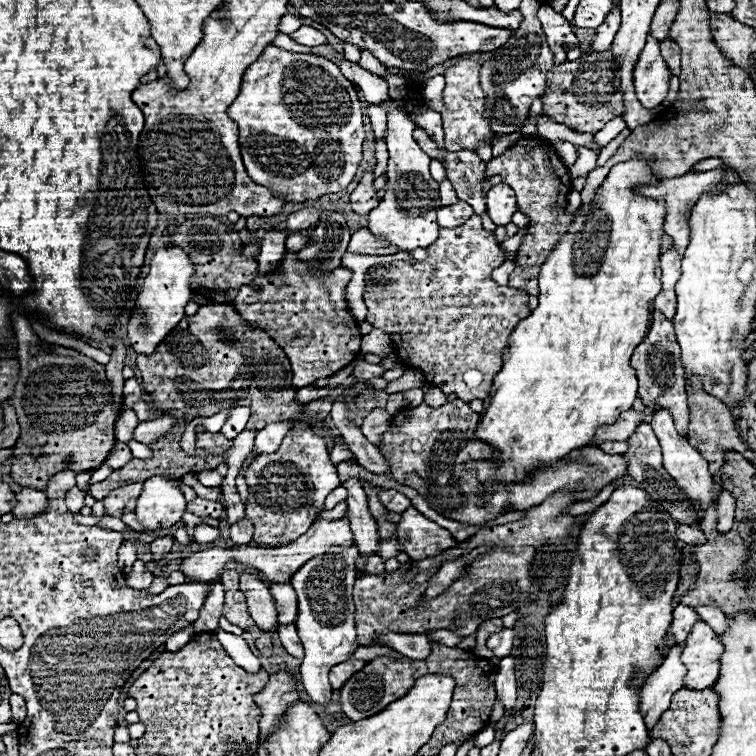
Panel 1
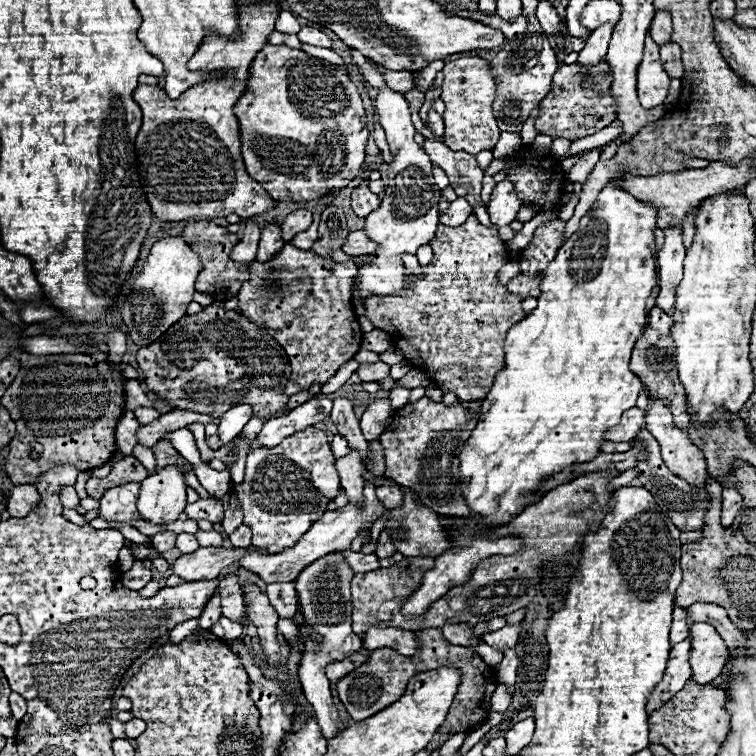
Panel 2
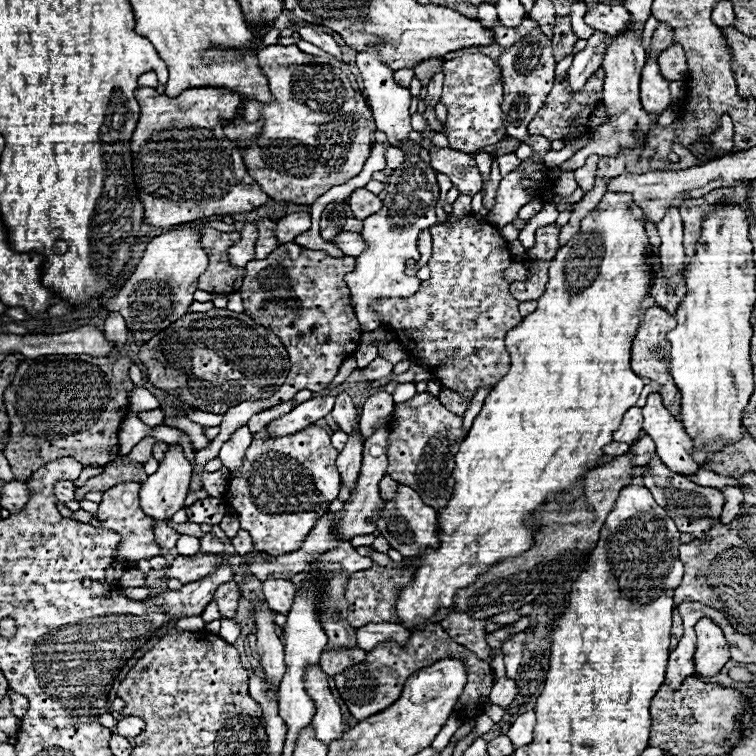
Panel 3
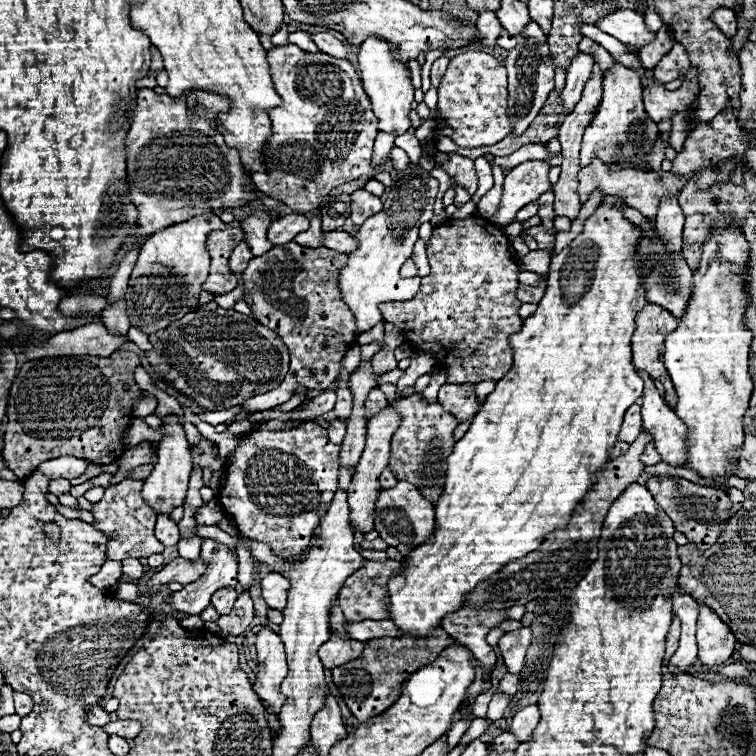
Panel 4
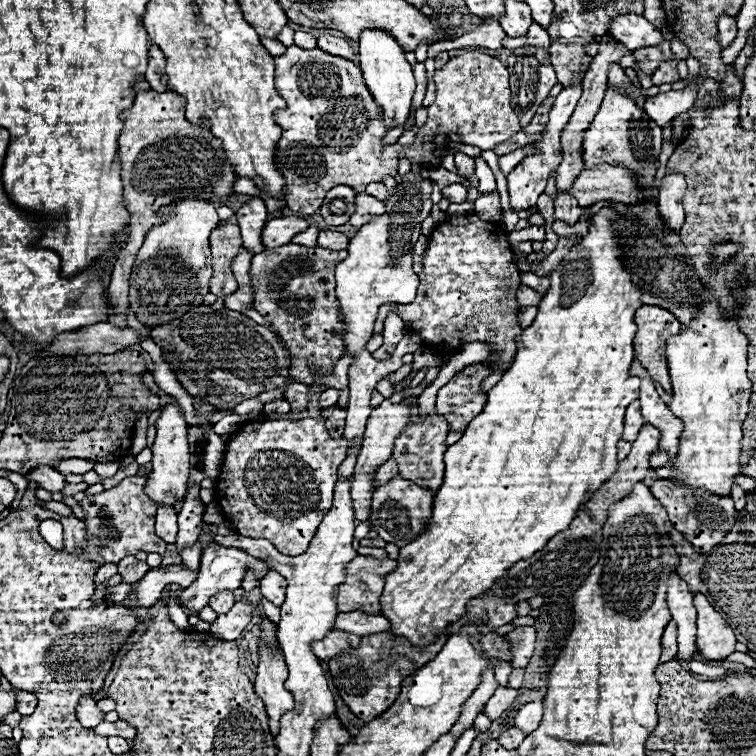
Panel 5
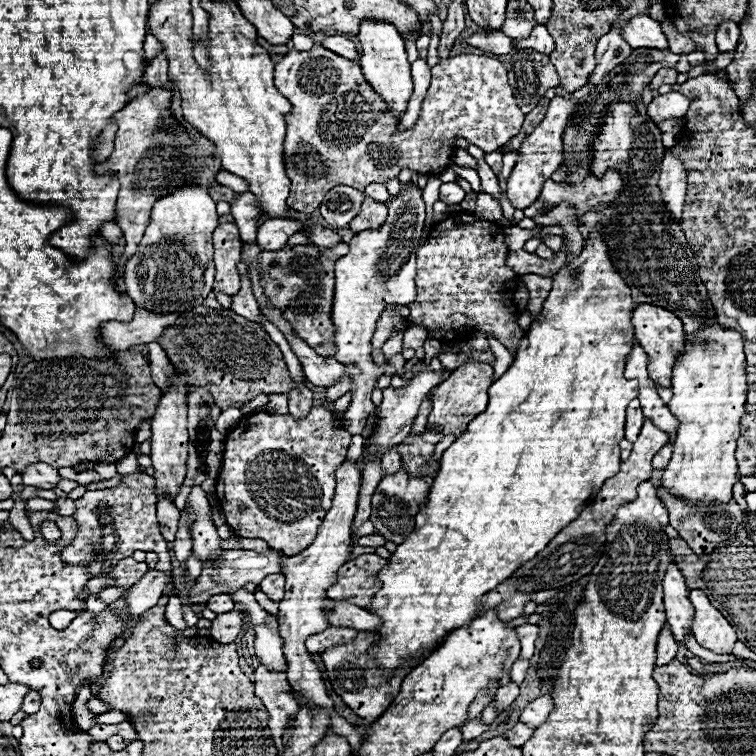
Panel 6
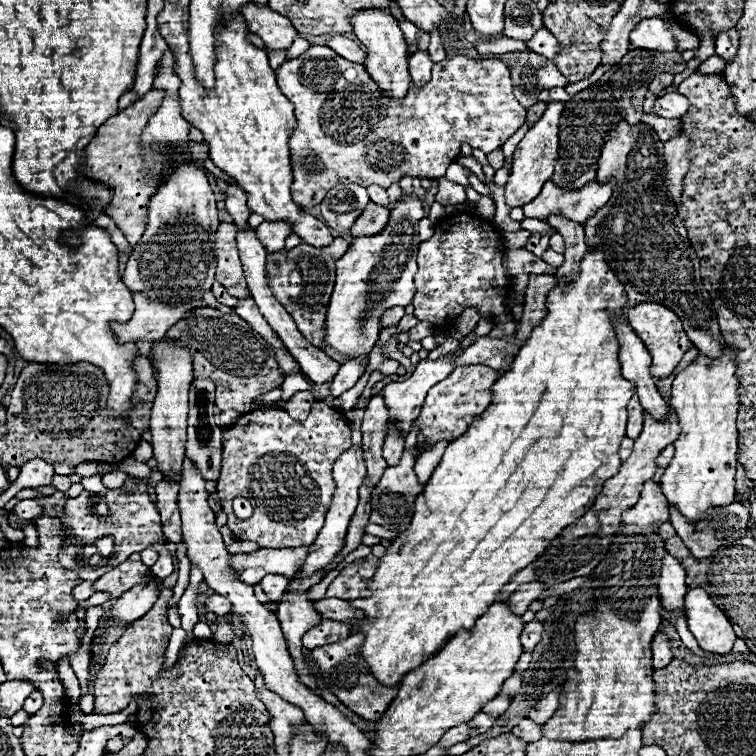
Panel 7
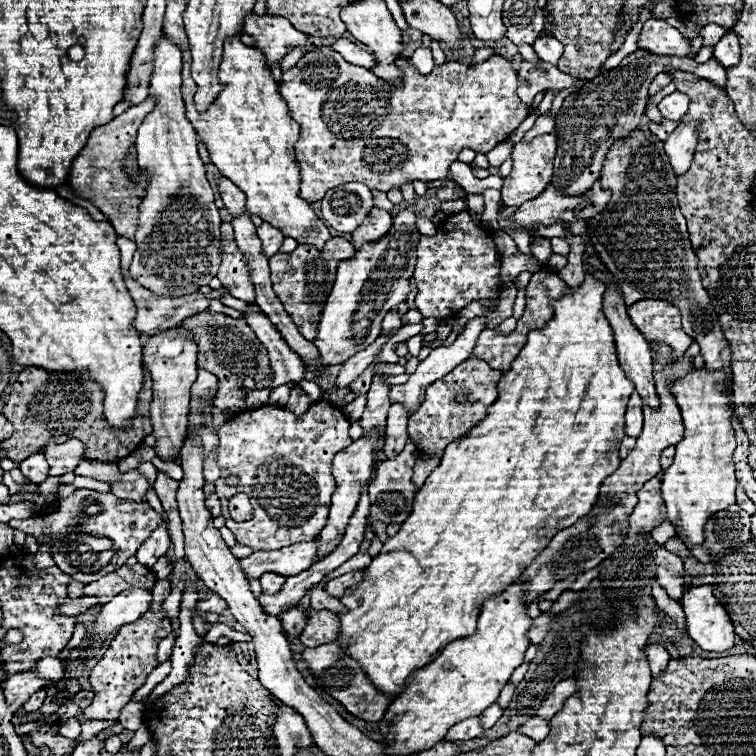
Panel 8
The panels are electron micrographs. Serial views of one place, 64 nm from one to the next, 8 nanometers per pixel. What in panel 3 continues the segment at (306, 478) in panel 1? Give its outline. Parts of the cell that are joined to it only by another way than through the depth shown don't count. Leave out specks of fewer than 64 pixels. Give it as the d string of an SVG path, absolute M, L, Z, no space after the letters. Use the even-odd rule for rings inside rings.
M314 424L276 440L252 440L244 456L242 474L230 478L224 500L230 506L234 504L240 524L250 532L258 552L280 556L302 544L310 528L314 528L316 520L328 512L330 502L338 496L340 476L334 464L336 456L338 452L332 448L328 432Z

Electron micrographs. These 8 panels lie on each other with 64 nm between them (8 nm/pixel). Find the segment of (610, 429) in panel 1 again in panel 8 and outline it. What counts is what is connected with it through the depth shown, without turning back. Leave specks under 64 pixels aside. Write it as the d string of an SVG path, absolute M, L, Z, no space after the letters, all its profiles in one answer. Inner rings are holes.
M634 392L630 396L628 410L626 410L626 434L636 438L640 430L642 430L642 398L638 396L638 392Z

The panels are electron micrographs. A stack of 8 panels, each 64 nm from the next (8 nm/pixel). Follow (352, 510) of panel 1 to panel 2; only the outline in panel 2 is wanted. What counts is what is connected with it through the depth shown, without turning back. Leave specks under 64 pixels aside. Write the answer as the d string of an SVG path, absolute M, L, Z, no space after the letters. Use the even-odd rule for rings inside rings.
M350 450L350 454L346 458L336 460L336 468L340 472L340 482L342 488L346 490L346 496L350 500L350 504L362 504L362 488L364 488L364 480L360 478L362 472L362 460L358 456L358 452Z

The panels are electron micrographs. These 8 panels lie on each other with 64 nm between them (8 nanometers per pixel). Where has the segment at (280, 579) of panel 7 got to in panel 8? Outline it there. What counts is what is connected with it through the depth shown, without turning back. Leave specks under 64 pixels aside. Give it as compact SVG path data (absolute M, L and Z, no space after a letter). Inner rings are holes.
M266 572L260 578L264 594L278 594L278 590L284 586L284 582L286 582L286 576L278 576L278 574L272 574L272 572Z

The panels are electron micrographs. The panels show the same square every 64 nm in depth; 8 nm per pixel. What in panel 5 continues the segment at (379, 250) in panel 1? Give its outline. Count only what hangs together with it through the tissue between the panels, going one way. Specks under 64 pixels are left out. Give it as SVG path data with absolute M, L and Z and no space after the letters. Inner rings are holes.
M320 230L318 234L318 246L330 248L330 250L346 250L350 240L344 232L332 232L332 230Z

